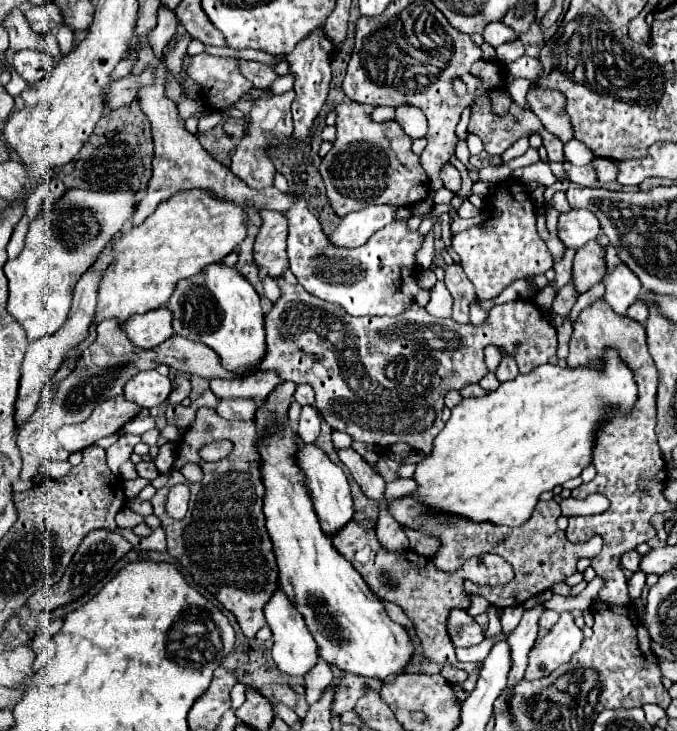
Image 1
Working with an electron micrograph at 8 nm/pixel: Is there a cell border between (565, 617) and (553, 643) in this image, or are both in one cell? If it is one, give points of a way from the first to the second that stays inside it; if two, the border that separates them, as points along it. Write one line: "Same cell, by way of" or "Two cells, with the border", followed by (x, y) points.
Same cell, by way of (557, 631)

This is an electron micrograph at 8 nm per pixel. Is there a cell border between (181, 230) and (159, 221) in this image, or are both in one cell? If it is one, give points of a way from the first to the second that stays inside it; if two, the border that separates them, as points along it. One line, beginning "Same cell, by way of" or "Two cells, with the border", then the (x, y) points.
Same cell, by way of (172, 221)

